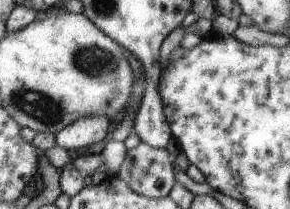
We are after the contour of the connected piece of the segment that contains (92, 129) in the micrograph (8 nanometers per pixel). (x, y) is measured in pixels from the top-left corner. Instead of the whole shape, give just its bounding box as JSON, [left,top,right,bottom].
[56,115,110,151]

